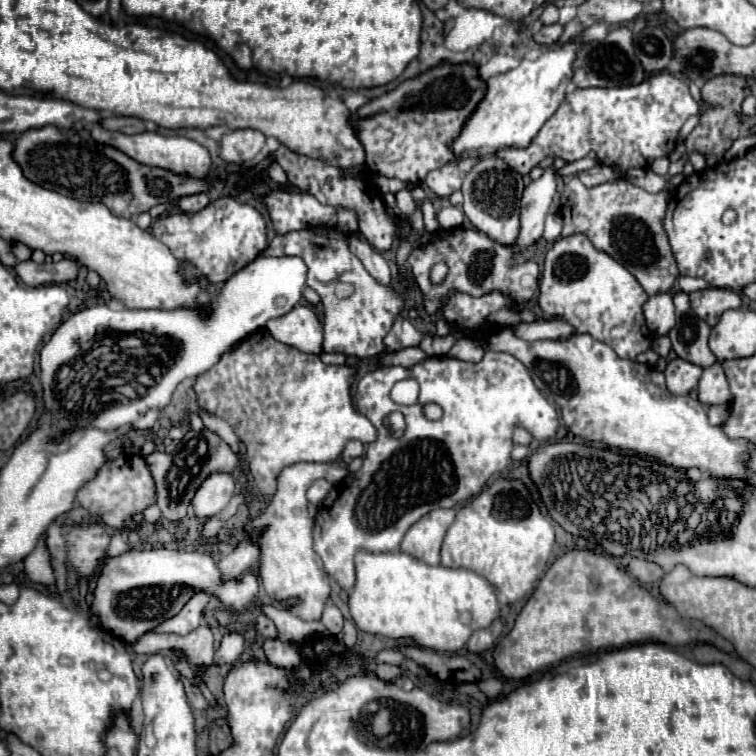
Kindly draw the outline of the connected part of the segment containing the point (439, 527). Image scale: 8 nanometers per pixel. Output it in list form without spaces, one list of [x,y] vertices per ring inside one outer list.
[[[453,508],[431,510],[407,530],[401,542],[401,550],[405,550],[407,554],[417,554],[417,558],[425,558],[425,562],[433,566],[439,564],[439,550],[453,518],[455,518]]]

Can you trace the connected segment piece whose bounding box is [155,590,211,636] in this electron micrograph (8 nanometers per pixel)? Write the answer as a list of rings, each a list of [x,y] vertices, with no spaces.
[[[205,590],[193,594],[193,598],[183,606],[183,610],[175,618],[165,620],[161,626],[157,626],[155,632],[173,632],[179,636],[193,632],[197,626],[203,624],[203,610],[209,600],[211,600],[211,594]]]

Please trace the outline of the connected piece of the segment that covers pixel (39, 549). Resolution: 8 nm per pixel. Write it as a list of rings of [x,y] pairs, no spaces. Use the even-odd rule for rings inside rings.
[[[45,536],[41,538],[41,544],[35,546],[35,550],[29,554],[29,558],[25,558],[25,572],[33,582],[39,584],[55,584],[55,570],[53,570],[53,558],[47,550],[45,544]]]

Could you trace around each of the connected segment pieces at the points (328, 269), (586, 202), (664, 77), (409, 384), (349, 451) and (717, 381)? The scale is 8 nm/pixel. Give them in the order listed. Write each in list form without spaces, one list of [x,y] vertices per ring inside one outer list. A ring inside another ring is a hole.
[[[297,230],[283,236],[275,236],[261,256],[299,256],[307,264],[307,286],[313,288],[325,306],[323,316],[323,348],[325,352],[341,352],[357,358],[379,358],[387,352],[383,338],[387,336],[395,316],[401,312],[403,298],[373,280],[361,260],[349,250],[347,238],[329,238],[311,230]],[[335,284],[351,284],[353,294],[339,300],[335,296]]]
[[[573,176],[563,190],[563,200],[563,236],[585,234],[597,250],[623,264],[647,294],[657,294],[661,290],[671,292],[679,270],[663,226],[669,200],[667,194],[649,194],[625,178],[587,188]]]
[[[655,72],[637,86],[577,88],[565,96],[563,104],[525,150],[501,150],[497,156],[517,172],[529,174],[545,158],[573,162],[581,160],[589,148],[595,148],[601,164],[627,174],[631,168],[645,170],[655,158],[669,156],[681,126],[693,114],[699,114],[699,104],[691,98],[689,86],[669,72]]]
[[[415,378],[403,379],[400,383],[396,383],[391,390],[391,399],[400,405],[412,405],[418,401],[419,384]]]
[[[351,440],[351,442],[347,442],[347,444],[345,444],[341,458],[343,458],[343,462],[345,462],[345,464],[349,464],[353,458],[363,456],[363,452],[365,452],[365,446],[363,446],[359,440]]]
[[[719,362],[703,370],[703,376],[699,382],[699,400],[703,404],[731,404],[733,402],[729,380]]]

